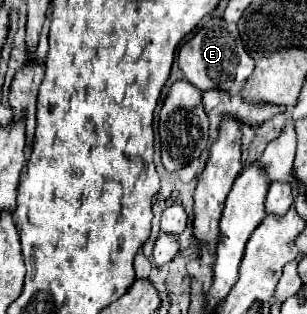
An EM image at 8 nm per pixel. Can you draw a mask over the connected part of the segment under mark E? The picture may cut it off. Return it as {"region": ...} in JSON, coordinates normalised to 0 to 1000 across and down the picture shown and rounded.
{"region":[[[707,54],[687,61],[687,73],[668,73],[642,99],[642,111],[583,156],[583,213],[603,232],[603,252],[622,271],[635,271],[648,290],[674,290],[674,283],[746,290],[772,264],[798,264],[818,245],[831,201],[792,150],[772,80]]]}

